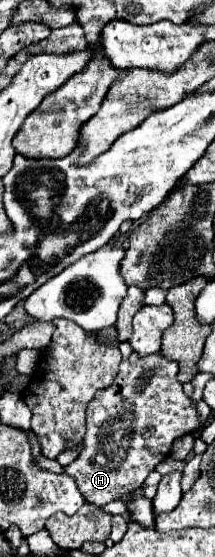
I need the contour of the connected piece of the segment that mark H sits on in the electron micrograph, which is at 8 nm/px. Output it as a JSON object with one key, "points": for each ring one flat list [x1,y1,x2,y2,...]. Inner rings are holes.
{"points":[[133,353,129,359,123,359,119,375,115,377,113,385,101,389,95,399,87,407,87,433,83,441,83,451,79,457,65,467,65,473,71,475,79,491,83,493,85,501,103,509,109,501,125,499,137,489,141,489,147,475,169,455,169,449,175,439,191,433,199,425,199,415,191,403,191,399,183,393,181,383,177,381,179,365,175,361,165,359,163,355,147,355,139,357]]}

